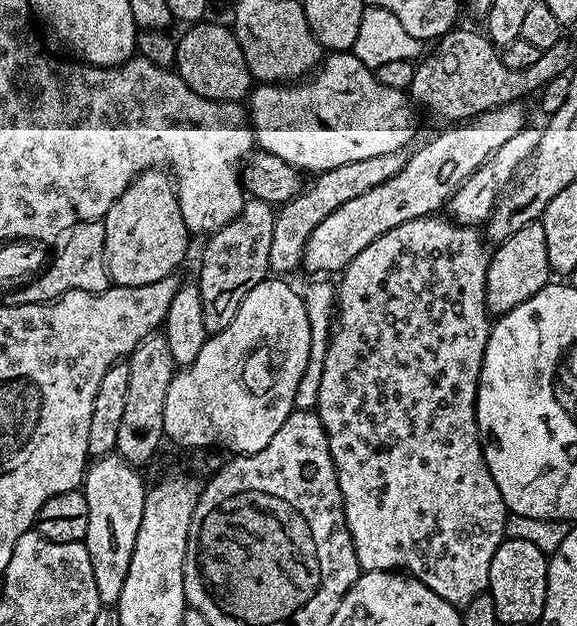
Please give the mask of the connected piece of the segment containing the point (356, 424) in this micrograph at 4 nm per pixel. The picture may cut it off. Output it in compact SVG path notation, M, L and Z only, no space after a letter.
M442 216L408 220L408 224L400 224L400 228L384 232L384 236L372 240L372 244L368 244L368 248L364 248L364 252L360 252L360 256L352 259L346 269L341 271L342 283L339 281L336 286L336 325L332 330L328 352L324 356L316 413L328 438L328 448L342 493L344 516L359 567L363 571L405 572L432 588L432 592L448 600L448 604L464 608L477 594L489 587L492 556L507 537L508 511L500 496L500 488L496 488L496 480L492 480L492 472L488 472L488 464L484 460L474 407L478 399L482 357L490 339L492 325L491 315L486 308L486 277L491 251L486 250L487 243L481 233L477 234L474 226L460 226L453 220L438 217Z

